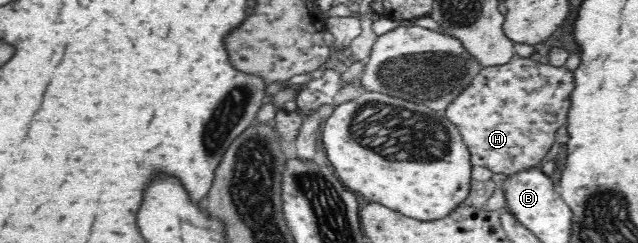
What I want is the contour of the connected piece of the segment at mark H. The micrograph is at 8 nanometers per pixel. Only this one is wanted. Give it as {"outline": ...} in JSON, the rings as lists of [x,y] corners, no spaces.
{"outline":[[[515,54],[513,58],[507,62],[507,64],[483,68],[483,70],[477,74],[477,77],[473,80],[473,82],[471,82],[471,85],[466,90],[463,90],[463,92],[461,92],[459,96],[451,102],[451,105],[445,110],[445,113],[446,118],[459,129],[463,143],[470,151],[470,161],[472,166],[485,166],[485,168],[488,168],[495,174],[511,175],[539,164],[548,156],[551,148],[553,148],[556,144],[555,136],[557,136],[557,130],[565,124],[566,119],[568,118],[567,115],[571,107],[570,99],[573,90],[573,71],[564,66],[551,66],[549,63],[541,64],[529,59],[529,57],[521,58],[519,55]]]}

